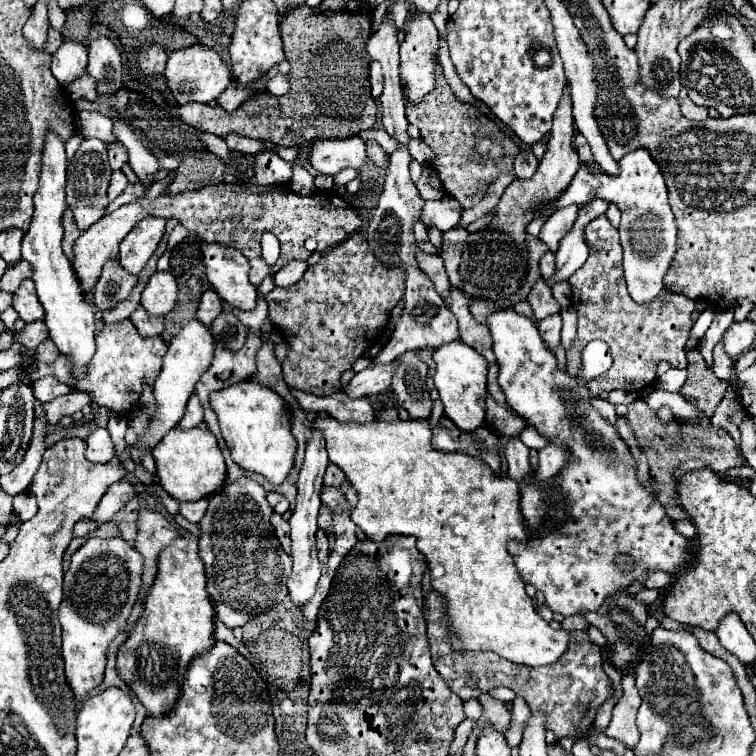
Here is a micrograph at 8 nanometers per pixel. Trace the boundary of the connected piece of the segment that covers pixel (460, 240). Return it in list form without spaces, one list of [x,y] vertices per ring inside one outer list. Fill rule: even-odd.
[[[455,227],[443,233],[443,247],[441,247],[441,259],[445,261],[445,271],[449,275],[449,281],[455,287],[461,287],[459,281],[459,257],[457,253],[461,253],[461,247],[465,243],[465,239],[470,233],[462,228]]]

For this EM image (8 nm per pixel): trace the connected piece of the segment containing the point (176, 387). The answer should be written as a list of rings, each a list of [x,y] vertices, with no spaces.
[[[191,319],[171,339],[169,349],[167,349],[167,353],[163,357],[161,375],[159,375],[159,379],[153,385],[153,393],[155,393],[155,399],[157,399],[157,413],[153,415],[153,419],[149,423],[149,433],[145,437],[141,437],[141,443],[145,443],[147,447],[153,449],[167,431],[177,427],[179,419],[185,413],[185,405],[187,405],[187,399],[193,393],[195,383],[207,371],[207,367],[209,367],[209,363],[213,359],[213,349],[215,349],[215,341],[213,341],[211,331],[203,323],[199,323],[197,319]]]

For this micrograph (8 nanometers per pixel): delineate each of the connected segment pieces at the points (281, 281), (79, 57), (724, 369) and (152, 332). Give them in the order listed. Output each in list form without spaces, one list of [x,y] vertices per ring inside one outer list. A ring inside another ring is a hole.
[[[291,261],[289,265],[285,265],[277,275],[275,275],[275,283],[277,285],[293,285],[295,281],[299,281],[303,277],[303,273],[307,271],[307,263],[305,261]]]
[[[63,41],[63,45],[53,55],[51,73],[57,83],[67,89],[75,79],[87,75],[87,49],[75,41]]]
[[[719,343],[719,345],[713,349],[713,361],[715,361],[713,371],[715,371],[715,375],[717,375],[719,379],[729,381],[729,379],[735,375],[735,369],[733,369],[733,363],[735,363],[735,361],[723,351],[723,343]]]
[[[137,307],[131,317],[133,325],[137,327],[137,331],[143,335],[143,337],[157,337],[157,335],[163,335],[163,323],[165,319],[163,317],[151,317],[147,315],[147,311],[143,307]]]

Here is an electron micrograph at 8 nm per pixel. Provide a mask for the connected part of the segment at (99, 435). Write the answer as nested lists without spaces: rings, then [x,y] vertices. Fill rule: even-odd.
[[[95,429],[89,435],[85,457],[91,463],[107,463],[115,459],[115,445],[111,441],[111,435],[105,429]]]

